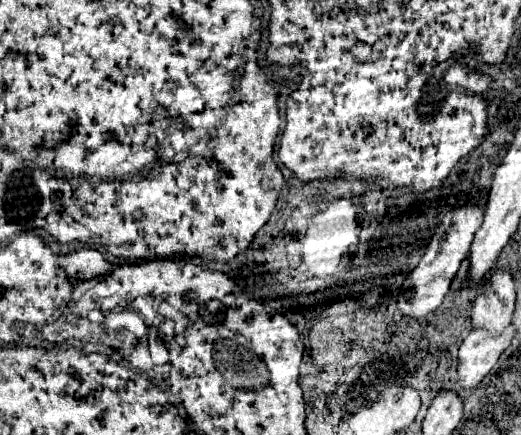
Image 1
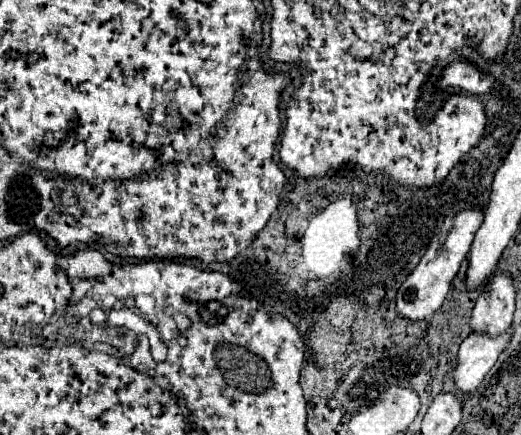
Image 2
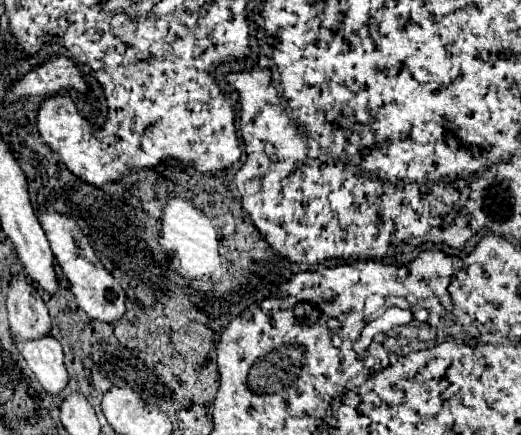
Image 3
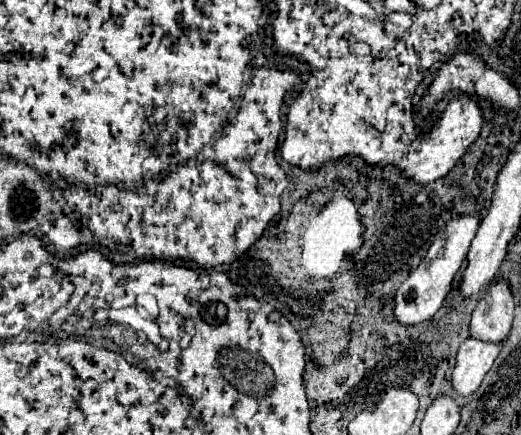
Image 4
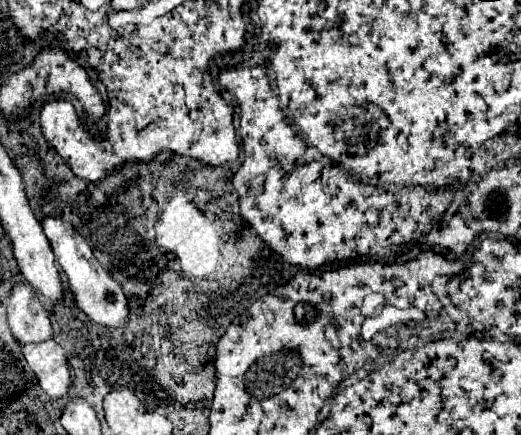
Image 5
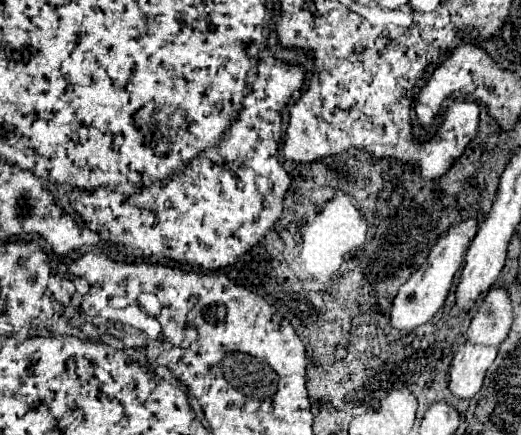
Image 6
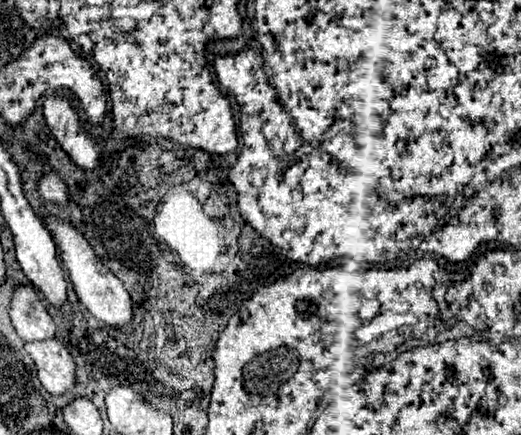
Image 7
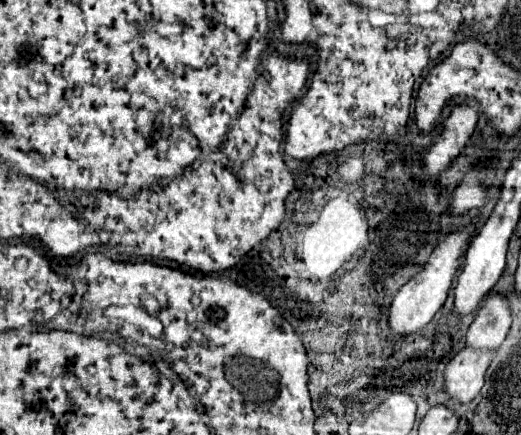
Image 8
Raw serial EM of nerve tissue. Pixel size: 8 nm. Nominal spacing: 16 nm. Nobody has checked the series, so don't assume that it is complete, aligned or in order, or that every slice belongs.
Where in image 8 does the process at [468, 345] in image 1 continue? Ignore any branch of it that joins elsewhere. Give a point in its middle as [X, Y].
[465, 377]

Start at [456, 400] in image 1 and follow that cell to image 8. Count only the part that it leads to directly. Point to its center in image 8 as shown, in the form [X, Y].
[439, 426]

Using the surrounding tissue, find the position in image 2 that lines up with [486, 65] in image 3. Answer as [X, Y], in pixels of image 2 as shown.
[34, 65]

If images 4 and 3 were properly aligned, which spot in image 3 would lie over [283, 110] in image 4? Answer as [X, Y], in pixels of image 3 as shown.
[237, 110]

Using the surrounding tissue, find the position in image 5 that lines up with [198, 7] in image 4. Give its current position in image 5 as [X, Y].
[322, 7]

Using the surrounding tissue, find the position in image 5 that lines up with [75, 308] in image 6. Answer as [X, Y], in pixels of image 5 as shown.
[445, 308]

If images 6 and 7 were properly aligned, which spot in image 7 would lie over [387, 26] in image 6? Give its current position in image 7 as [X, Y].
[134, 20]

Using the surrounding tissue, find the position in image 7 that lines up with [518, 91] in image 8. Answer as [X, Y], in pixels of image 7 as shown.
[3, 85]

